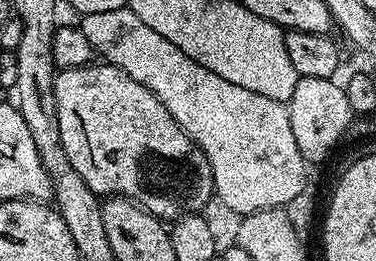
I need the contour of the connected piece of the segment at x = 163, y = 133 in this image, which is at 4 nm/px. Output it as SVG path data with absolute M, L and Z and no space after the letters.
M86 64L69 69L58 69L53 75L53 96L59 126L59 140L63 144L63 152L67 152L67 160L71 160L75 172L79 172L79 176L83 176L83 180L87 180L87 184L98 196L124 196L132 202L138 202L144 210L149 210L162 220L176 219L186 212L196 211L205 205L213 190L213 177L211 168L207 164L207 156L197 147L195 140L191 140L191 136L187 136L187 132L183 132L183 128L179 128L175 116L171 116L171 112L167 112L167 108L163 108L163 104L158 98L150 90L143 88L143 84L139 84L139 80L131 80L131 76L127 76L127 72L108 64L93 65Z

